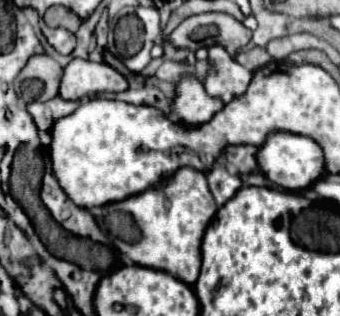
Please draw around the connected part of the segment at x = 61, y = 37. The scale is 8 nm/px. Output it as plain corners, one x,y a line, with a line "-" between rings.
43,24
43,36
59,54
71,54
75,48
75,36
65,28
49,28

